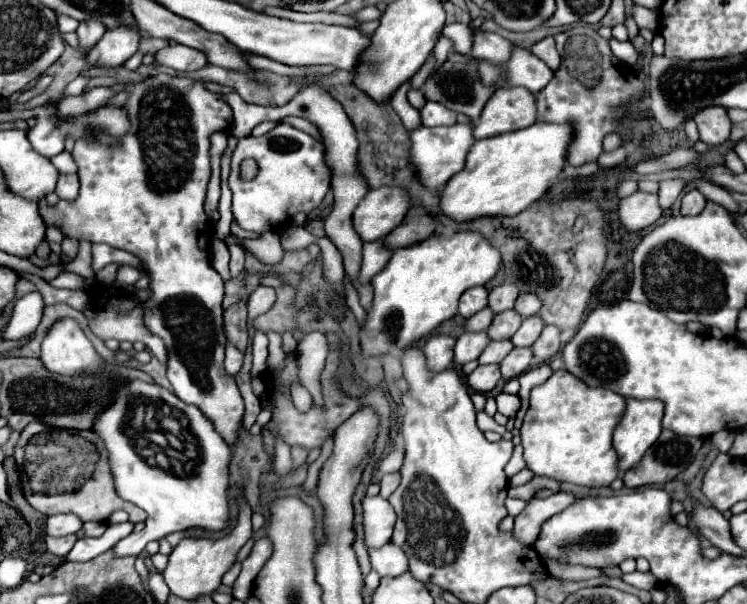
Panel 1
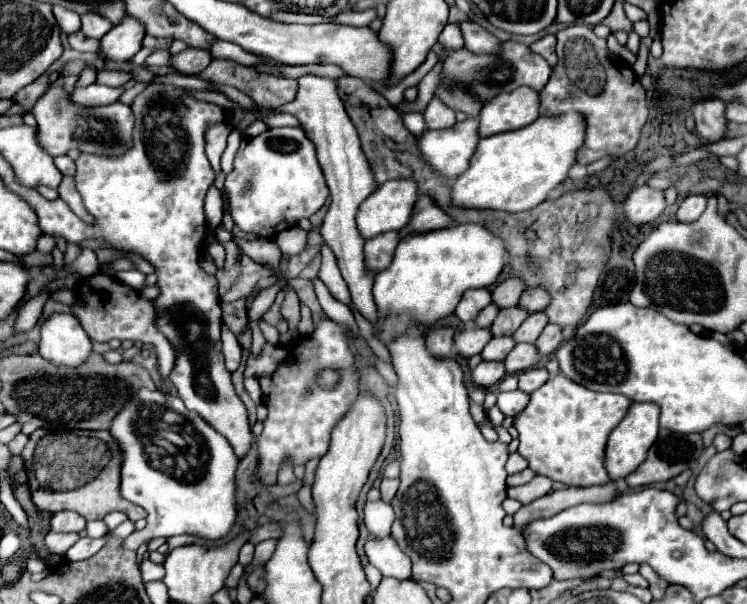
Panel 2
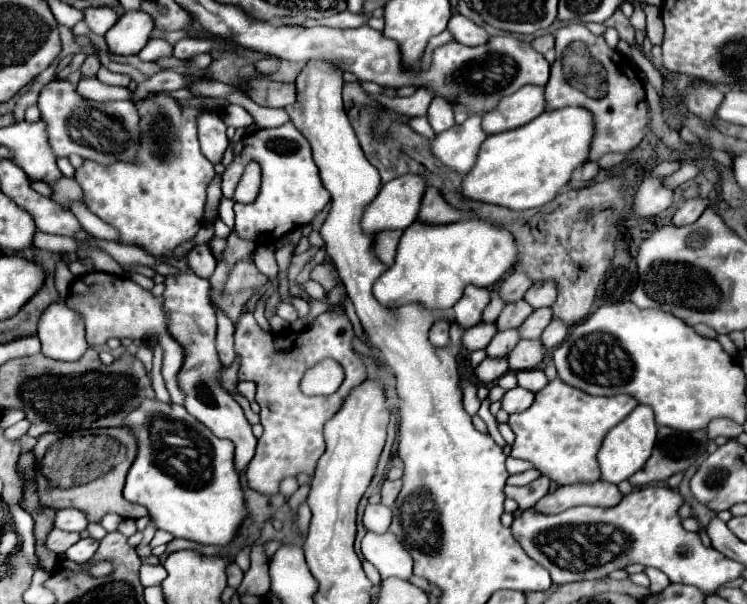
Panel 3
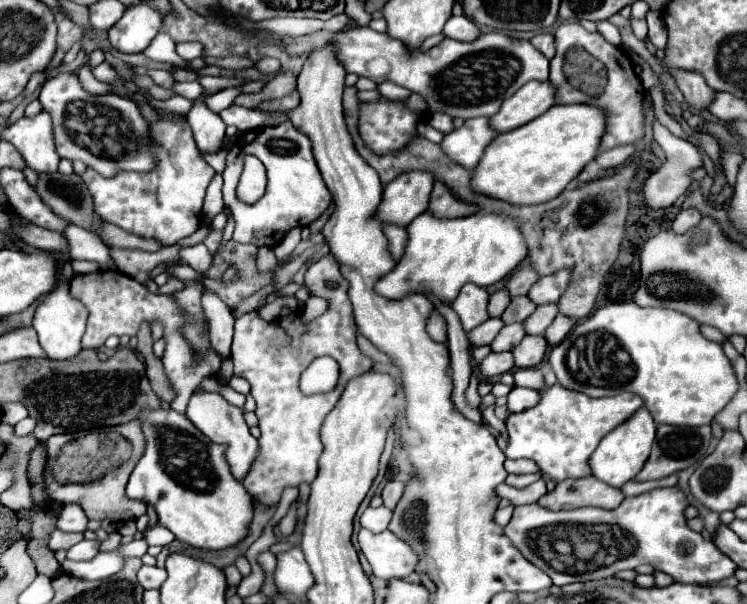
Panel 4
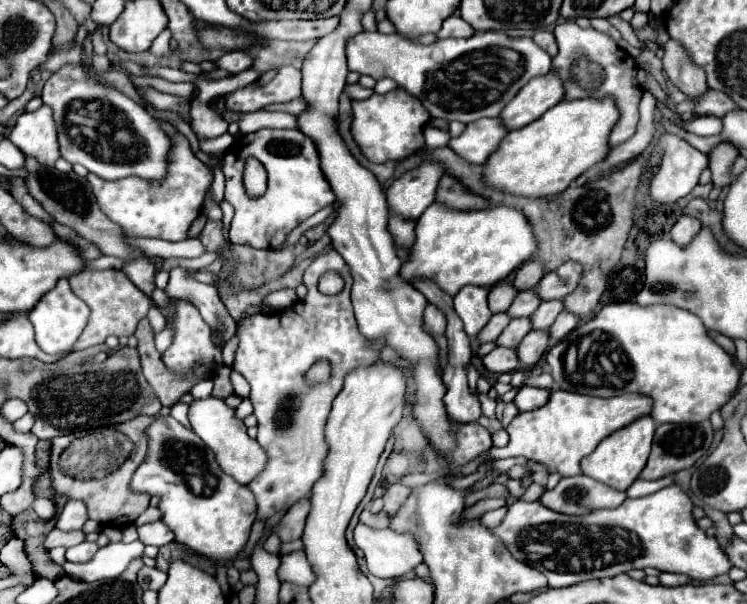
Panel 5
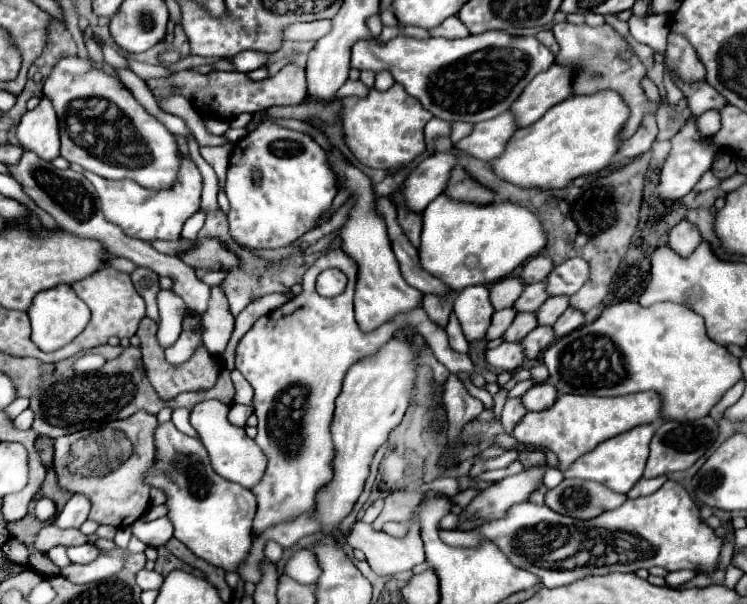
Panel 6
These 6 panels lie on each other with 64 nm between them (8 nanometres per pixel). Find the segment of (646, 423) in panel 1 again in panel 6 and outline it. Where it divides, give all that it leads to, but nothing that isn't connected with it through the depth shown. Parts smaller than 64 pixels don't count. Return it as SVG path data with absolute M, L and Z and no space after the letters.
M644 424L644 426L636 426L634 430L628 430L620 436L614 436L614 438L598 444L594 450L582 454L568 470L562 470L564 478L594 480L594 482L604 484L612 492L626 494L644 474L644 466L646 466L646 460L648 460L648 444L652 440L654 430L656 428L652 424Z

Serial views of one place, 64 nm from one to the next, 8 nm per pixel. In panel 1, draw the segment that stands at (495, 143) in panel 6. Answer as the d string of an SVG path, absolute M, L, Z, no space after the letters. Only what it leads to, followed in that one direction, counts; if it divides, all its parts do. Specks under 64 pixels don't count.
M454 124L448 128L420 126L412 130L410 136L412 136L412 160L416 160L416 168L420 168L420 180L424 180L424 184L432 184L432 188L444 186L454 174L458 174L464 168L466 154L476 142L470 124Z

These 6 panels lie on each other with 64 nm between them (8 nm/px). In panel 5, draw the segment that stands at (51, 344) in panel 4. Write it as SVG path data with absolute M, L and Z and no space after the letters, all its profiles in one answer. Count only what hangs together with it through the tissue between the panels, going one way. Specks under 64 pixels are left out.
M60 280L56 284L56 288L52 288L50 292L46 292L38 304L30 310L28 318L34 324L34 332L36 332L36 344L46 352L46 354L60 354L60 352L70 352L72 344L76 342L76 338L80 336L80 332L84 330L86 322L90 316L90 308L70 290L68 280Z

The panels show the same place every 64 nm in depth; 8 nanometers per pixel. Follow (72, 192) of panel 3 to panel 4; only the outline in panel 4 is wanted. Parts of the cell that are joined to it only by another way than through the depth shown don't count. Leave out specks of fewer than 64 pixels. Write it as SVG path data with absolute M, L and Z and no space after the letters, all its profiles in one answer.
M38 174L34 190L56 216L92 234L102 230L104 220L96 214L92 196L78 174Z

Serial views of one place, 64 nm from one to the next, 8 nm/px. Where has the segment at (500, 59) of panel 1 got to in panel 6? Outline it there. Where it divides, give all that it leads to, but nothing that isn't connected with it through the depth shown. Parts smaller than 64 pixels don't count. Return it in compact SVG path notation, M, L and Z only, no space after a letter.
M456 16L446 18L440 26L428 30L430 36L442 36L442 38L464 38L468 36L468 30L460 24L460 20Z

